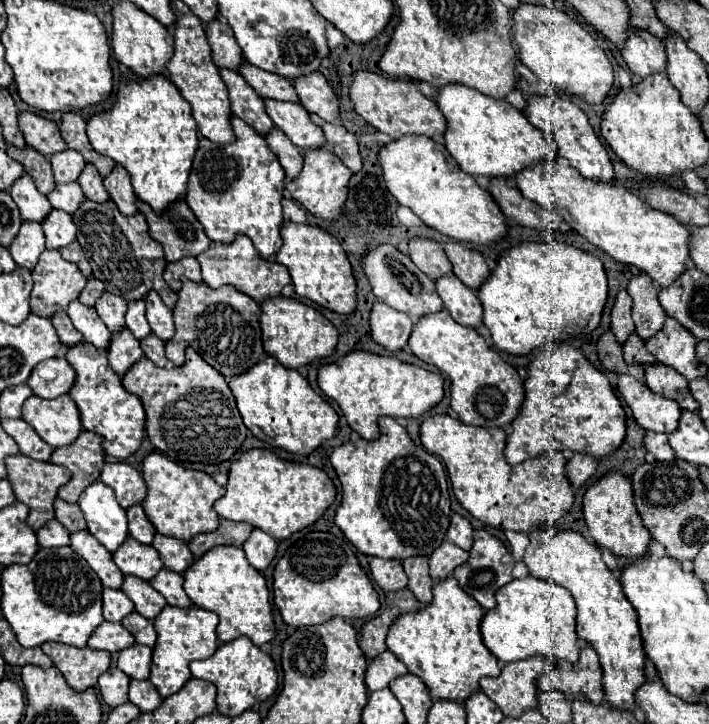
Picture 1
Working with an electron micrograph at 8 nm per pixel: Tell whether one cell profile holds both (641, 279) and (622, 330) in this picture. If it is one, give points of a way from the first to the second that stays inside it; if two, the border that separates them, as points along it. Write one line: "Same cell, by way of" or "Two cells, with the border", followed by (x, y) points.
Two cells, with the border (627, 289), (628, 294), (630, 294), (633, 302), (631, 315), (635, 324), (635, 333)

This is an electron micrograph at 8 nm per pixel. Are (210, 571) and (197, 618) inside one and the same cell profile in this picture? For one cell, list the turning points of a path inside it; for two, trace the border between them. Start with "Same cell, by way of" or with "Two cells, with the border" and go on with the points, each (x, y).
Two cells, with the border (193, 605), (199, 606), (204, 610), (214, 612), (214, 614), (218, 615), (219, 624), (216, 630), (220, 644)

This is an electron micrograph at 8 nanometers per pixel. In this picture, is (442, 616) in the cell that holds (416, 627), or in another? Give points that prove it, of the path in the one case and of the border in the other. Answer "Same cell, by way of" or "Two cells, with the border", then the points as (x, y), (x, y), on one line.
Same cell, by way of (424, 625)

